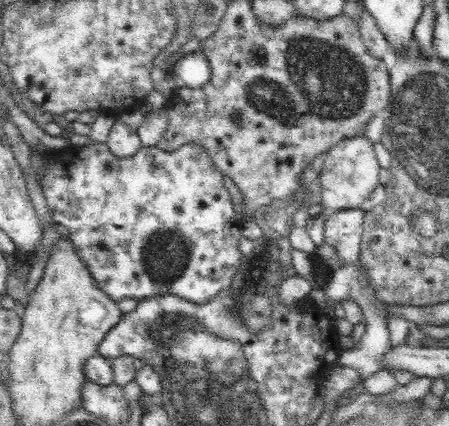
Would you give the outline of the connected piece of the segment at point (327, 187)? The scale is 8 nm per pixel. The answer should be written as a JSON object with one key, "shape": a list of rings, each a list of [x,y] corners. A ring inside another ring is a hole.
{"shape":[[[365,136],[344,139],[327,150],[324,162],[318,172],[320,180],[320,204],[323,214],[329,215],[346,209],[356,209],[378,186],[379,165],[373,150],[373,143]]]}

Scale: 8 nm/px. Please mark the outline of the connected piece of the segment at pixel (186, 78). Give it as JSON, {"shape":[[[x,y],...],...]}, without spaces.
{"shape":[[[202,48],[184,54],[174,64],[174,77],[179,87],[198,88],[204,86],[212,76],[210,61]]]}

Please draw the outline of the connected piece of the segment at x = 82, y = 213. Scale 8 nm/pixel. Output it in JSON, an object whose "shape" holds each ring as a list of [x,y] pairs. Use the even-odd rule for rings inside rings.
{"shape":[[[94,141],[92,144],[82,146],[68,146],[64,149],[54,149],[42,152],[40,164],[36,164],[37,179],[45,196],[47,205],[46,213],[51,222],[62,224],[72,240],[80,247],[84,259],[88,261],[94,277],[98,283],[108,291],[108,294],[117,300],[130,296],[138,300],[146,299],[150,295],[176,293],[193,302],[208,302],[213,294],[220,292],[224,287],[232,283],[234,275],[238,272],[243,260],[243,252],[240,249],[242,236],[242,217],[234,210],[234,201],[228,188],[224,186],[224,173],[218,167],[218,163],[212,159],[210,149],[200,142],[185,142],[173,151],[167,151],[158,145],[140,147],[134,156],[121,157],[114,154],[107,145],[107,141]]]}

